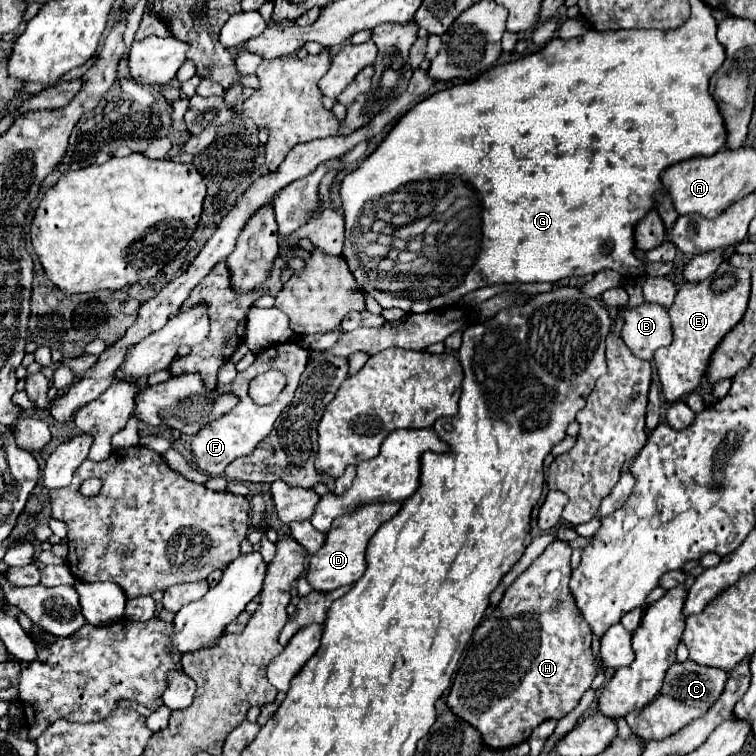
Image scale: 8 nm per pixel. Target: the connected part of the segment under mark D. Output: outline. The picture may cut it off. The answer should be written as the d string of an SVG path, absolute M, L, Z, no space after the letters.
M373 502L373 504L363 504L355 512L349 512L345 516L333 520L333 526L327 532L325 544L309 560L307 580L313 586L313 590L329 592L339 586L355 584L367 568L365 552L367 552L367 544L369 544L371 536L377 532L377 528L381 524L391 520L399 512L399 508L401 508L401 502Z

